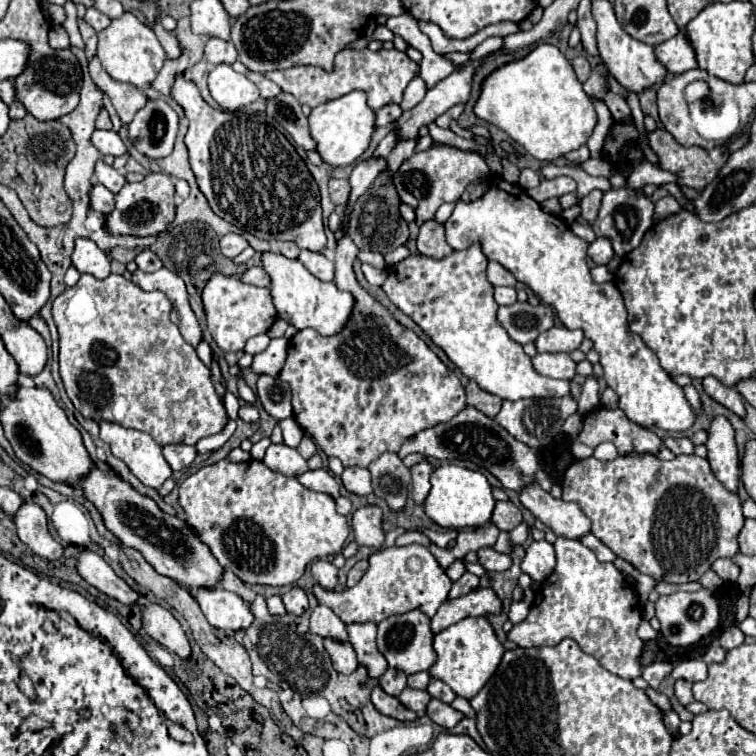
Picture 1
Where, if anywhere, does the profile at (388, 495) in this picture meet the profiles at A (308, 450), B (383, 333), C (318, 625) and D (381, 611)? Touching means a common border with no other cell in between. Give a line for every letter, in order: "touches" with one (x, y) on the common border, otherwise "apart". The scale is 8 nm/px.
A: apart
B: touches (380, 455)
C: apart
D: apart

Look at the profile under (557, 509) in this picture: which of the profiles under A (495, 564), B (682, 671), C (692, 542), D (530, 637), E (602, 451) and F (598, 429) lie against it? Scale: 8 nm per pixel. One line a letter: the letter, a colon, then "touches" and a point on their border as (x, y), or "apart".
A: apart
B: apart
C: touches (580, 510)
D: touches (569, 538)
E: apart
F: apart

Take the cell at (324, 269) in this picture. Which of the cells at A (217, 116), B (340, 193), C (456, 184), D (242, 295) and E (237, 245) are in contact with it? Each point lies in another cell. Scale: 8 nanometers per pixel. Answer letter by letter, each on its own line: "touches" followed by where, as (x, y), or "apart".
A: touches (313, 250)
B: apart
C: apart
D: apart
E: apart

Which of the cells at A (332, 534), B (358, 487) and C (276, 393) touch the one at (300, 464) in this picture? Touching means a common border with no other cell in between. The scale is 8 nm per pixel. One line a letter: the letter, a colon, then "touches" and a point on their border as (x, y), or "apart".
A: touches (277, 471)
B: apart
C: apart

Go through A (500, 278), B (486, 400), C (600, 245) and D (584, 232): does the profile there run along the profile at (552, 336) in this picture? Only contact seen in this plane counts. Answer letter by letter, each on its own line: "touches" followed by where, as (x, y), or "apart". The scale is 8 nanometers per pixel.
A: apart
B: apart
C: apart
D: apart

